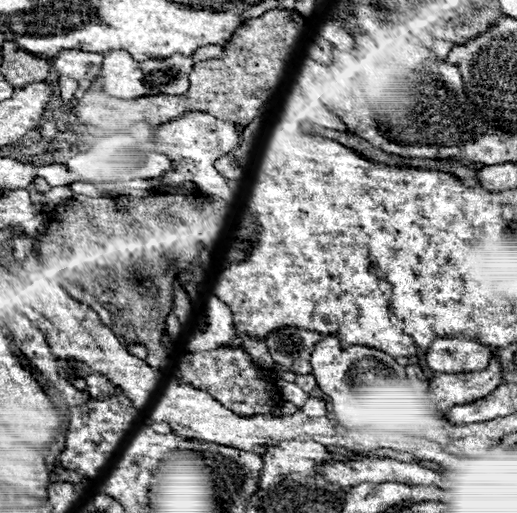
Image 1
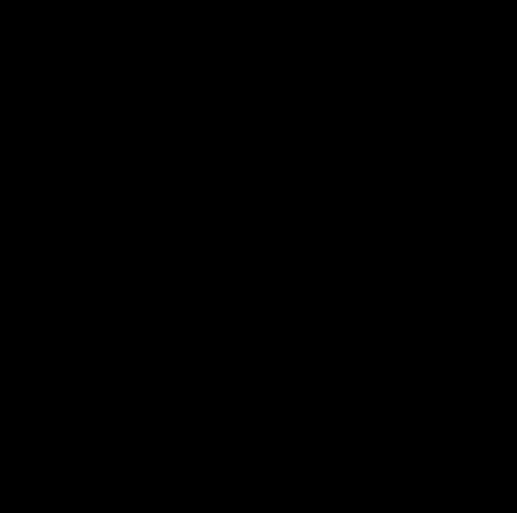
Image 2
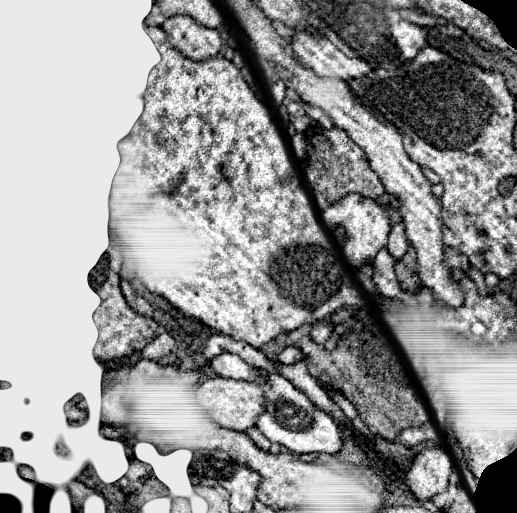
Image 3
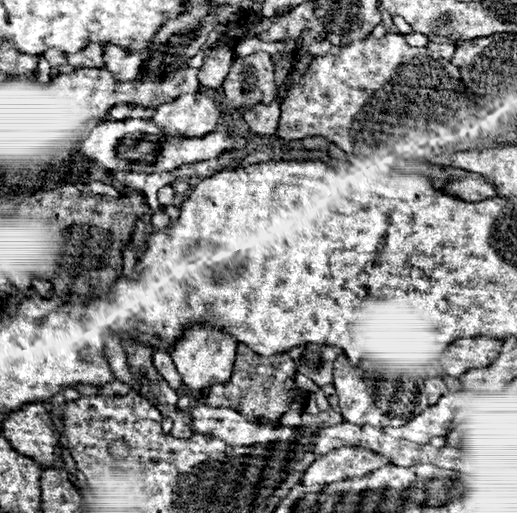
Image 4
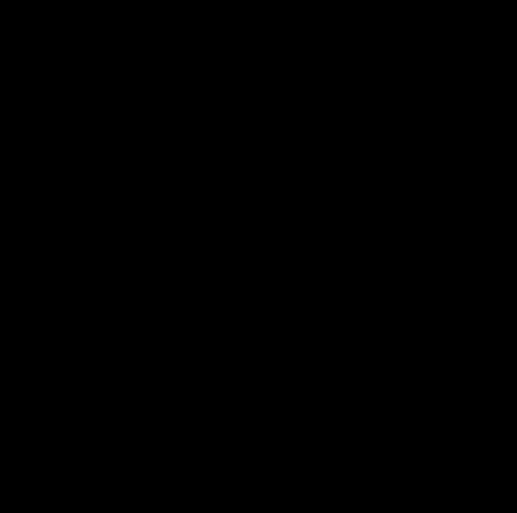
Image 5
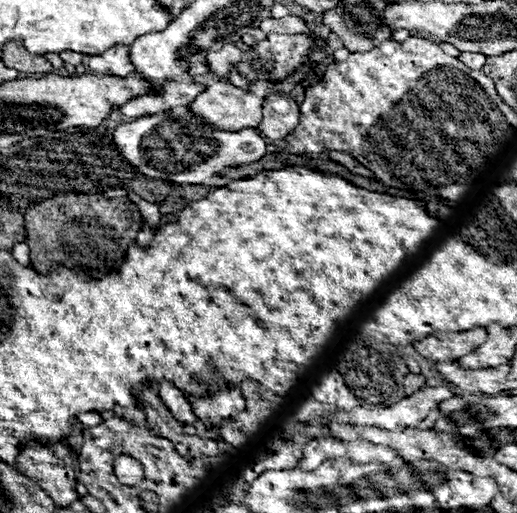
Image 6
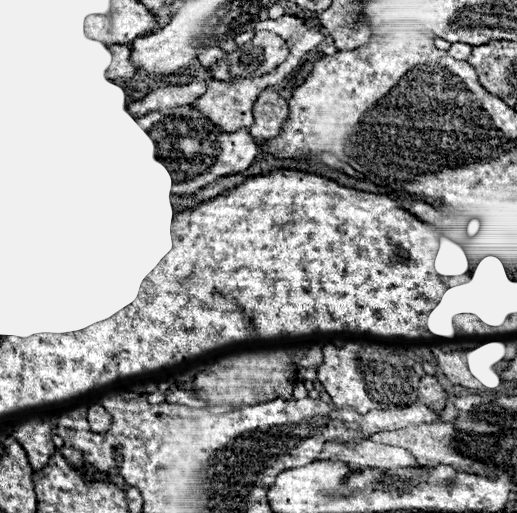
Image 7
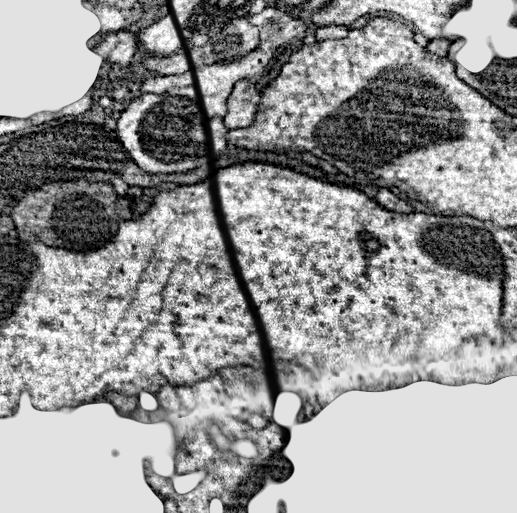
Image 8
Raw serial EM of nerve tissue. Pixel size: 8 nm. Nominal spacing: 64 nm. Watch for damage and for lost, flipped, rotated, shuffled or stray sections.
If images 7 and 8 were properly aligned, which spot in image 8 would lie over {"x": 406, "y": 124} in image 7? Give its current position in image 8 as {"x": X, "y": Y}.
{"x": 381, "y": 115}

